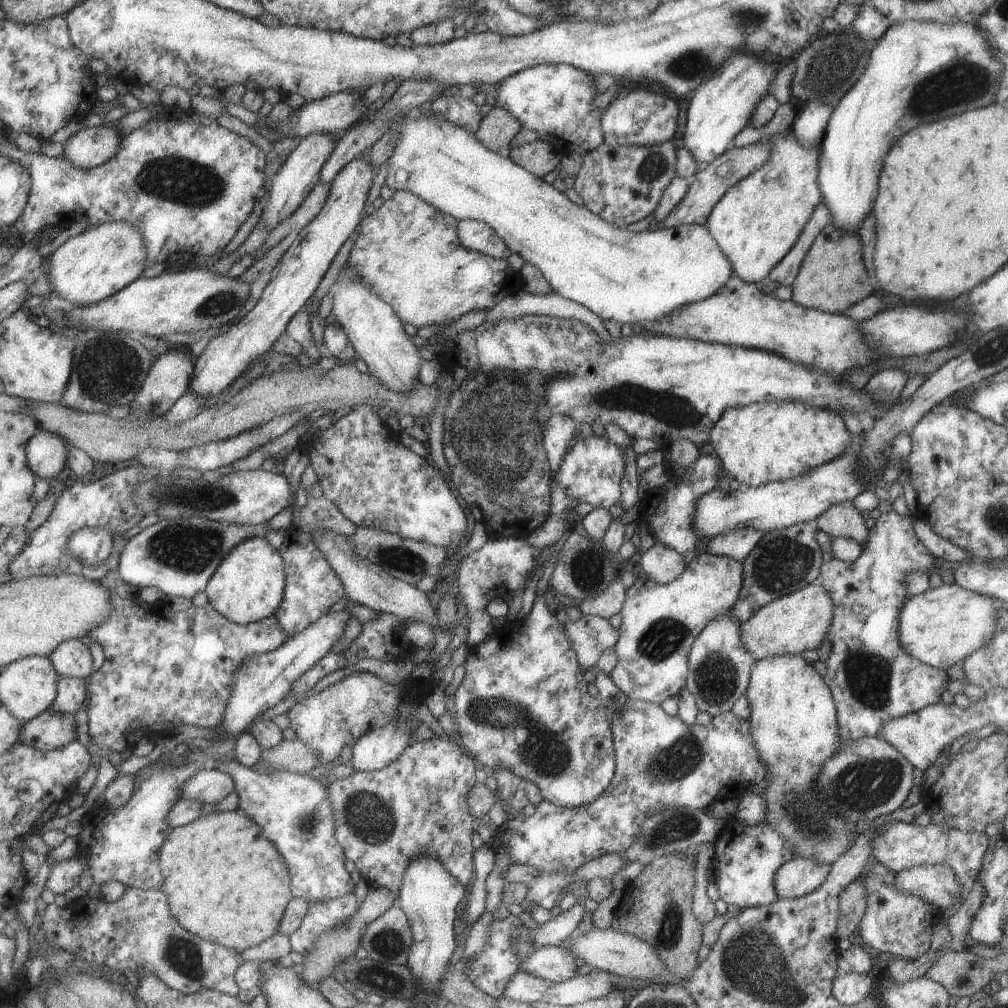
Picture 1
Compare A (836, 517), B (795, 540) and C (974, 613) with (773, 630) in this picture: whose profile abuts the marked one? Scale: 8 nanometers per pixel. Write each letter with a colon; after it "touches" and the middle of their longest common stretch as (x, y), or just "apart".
A: apart
B: touches (774, 599)
C: apart

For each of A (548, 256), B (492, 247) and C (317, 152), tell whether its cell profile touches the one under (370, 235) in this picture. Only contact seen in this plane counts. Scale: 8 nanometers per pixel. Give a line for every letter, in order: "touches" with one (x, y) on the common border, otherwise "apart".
A: touches (428, 203)
B: touches (473, 250)
C: apart

